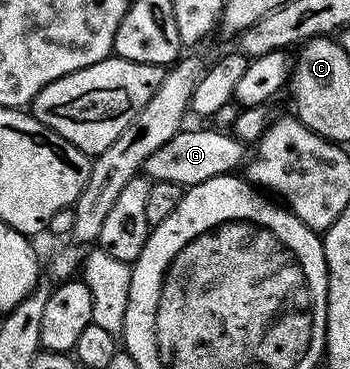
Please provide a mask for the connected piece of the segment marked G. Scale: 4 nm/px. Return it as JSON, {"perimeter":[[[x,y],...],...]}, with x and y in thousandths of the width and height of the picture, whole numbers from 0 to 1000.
{"perimeter":[[[520,347],[477,379],[477,390],[466,390],[466,401],[454,401],[454,412],[431,412],[431,423],[420,423],[409,472],[437,493],[486,491],[520,509],[566,504],[580,488],[669,469],[680,458],[674,450],[686,453],[703,436],[700,407],[703,388],[669,374],[663,360]]]}

